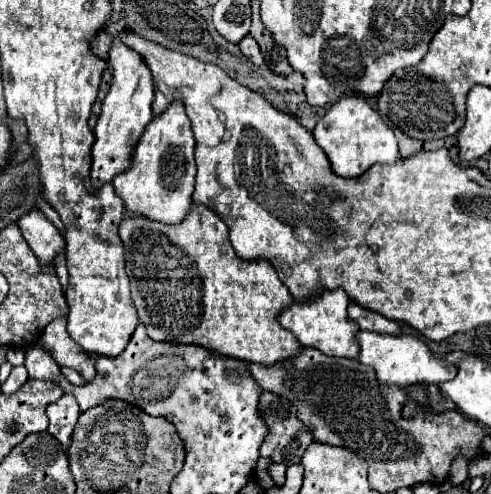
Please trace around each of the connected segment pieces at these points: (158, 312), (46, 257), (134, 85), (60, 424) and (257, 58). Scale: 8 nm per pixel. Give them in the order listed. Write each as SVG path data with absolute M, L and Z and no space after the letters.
M193 201L189 215L175 227L143 219L143 215L125 217L119 225L119 237L125 247L125 269L131 283L131 299L139 321L145 323L147 335L153 341L197 341L203 347L221 351L223 355L261 365L273 365L281 359L293 357L299 351L299 341L295 335L283 329L277 321L279 311L291 303L289 289L281 283L275 267L271 267L267 259L237 259L237 253L229 243L227 225L215 211Z
M33 207L31 211L27 211L27 215L21 215L17 225L41 263L53 263L55 255L65 249L65 241L63 241L61 233L41 213L41 209Z
M115 37L109 51L109 65L113 69L113 83L103 101L103 109L95 125L95 145L91 151L93 157L91 181L95 187L109 183L117 173L129 167L133 147L139 141L145 125L153 119L155 87L153 87L151 71L147 63L143 63L143 57L131 47L127 47L119 37Z
M63 395L61 399L57 399L55 403L51 403L47 407L47 417L49 417L49 433L63 445L63 449L67 449L69 441L71 441L71 433L73 427L79 419L81 411L79 405L75 401L73 395Z
M245 35L243 39L241 39L241 43L239 43L239 47L241 47L241 53L253 63L253 65L263 65L263 55L261 55L261 51L259 51L259 45L255 43L255 39L251 37L251 35Z

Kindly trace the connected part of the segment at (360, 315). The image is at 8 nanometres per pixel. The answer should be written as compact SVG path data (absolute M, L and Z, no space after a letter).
M355 301L349 303L347 311L349 311L349 317L359 325L359 329L375 331L375 333L391 333L391 335L401 333L401 327L397 321L385 319L383 315L379 315L375 311L367 311L365 307L359 307Z

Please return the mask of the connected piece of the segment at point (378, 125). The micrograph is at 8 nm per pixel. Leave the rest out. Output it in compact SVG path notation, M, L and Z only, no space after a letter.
M365 97L339 99L315 125L313 135L319 147L329 157L331 169L341 177L359 177L375 163L397 163L397 159L401 157L393 129L385 125L385 121L377 111L371 109Z

